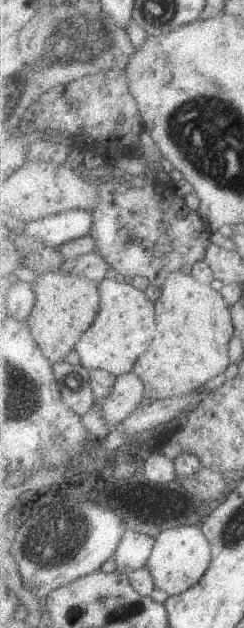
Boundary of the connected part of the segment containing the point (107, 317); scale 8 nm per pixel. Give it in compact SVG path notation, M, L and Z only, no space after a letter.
M113 277L100 284L103 310L96 324L77 346L82 364L89 370L104 369L117 376L134 372L137 362L152 348L158 332L156 303L132 283L119 282Z

